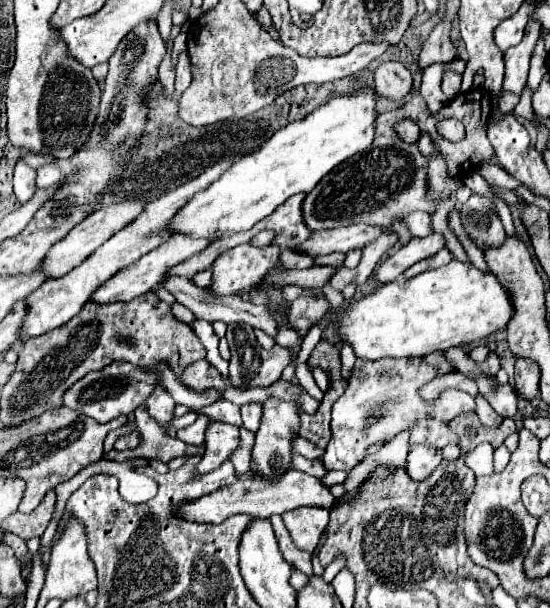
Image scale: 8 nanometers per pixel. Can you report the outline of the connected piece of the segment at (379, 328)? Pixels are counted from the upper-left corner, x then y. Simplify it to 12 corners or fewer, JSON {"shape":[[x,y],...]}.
{"shape":[[453,259],[353,299],[359,359],[417,357],[505,329],[499,277]]}

